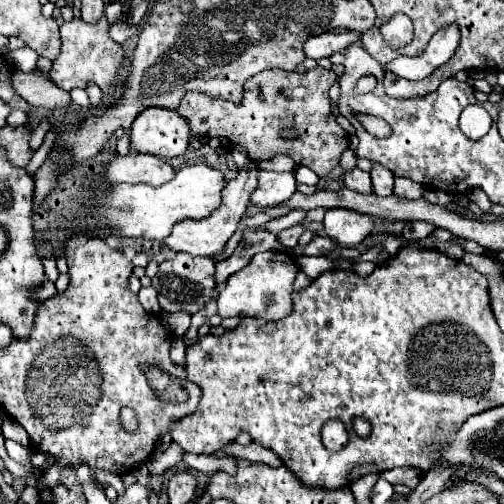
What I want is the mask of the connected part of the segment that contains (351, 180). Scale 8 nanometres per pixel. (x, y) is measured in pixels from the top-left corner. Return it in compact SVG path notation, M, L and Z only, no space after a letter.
M352 168L350 172L344 172L344 174L342 174L342 182L344 182L346 188L356 190L356 192L362 192L362 194L372 192L370 174L364 172L364 170L360 170L360 168Z

